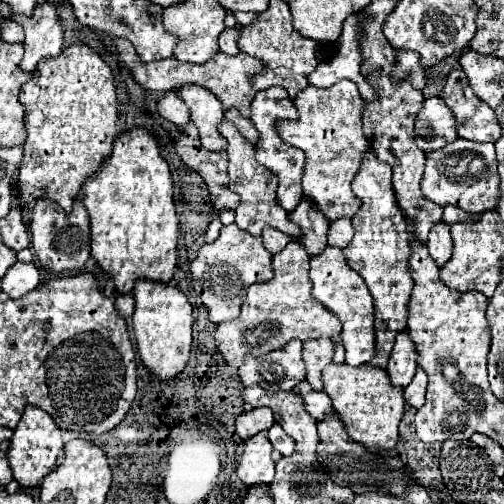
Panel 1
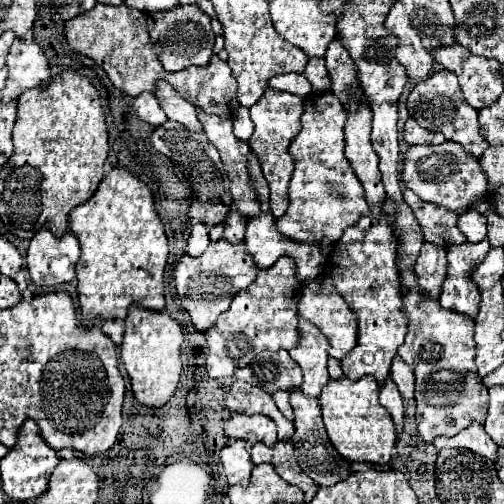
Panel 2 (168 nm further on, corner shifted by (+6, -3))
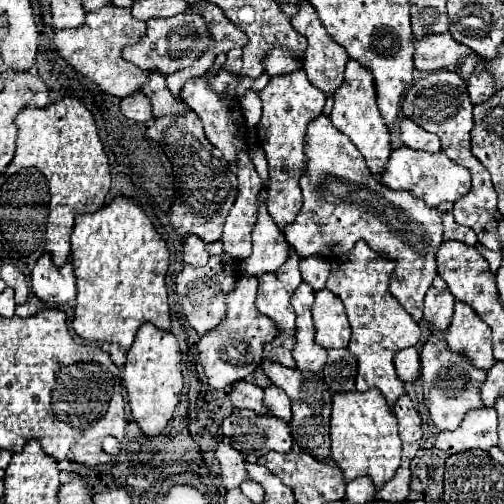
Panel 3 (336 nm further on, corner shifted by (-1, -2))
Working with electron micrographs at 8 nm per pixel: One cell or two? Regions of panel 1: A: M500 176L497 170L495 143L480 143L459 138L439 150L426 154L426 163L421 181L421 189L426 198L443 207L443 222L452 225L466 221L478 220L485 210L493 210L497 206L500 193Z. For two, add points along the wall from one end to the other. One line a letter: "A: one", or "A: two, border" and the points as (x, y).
A: two, border (442, 206), (453, 204), (469, 213), (482, 213)

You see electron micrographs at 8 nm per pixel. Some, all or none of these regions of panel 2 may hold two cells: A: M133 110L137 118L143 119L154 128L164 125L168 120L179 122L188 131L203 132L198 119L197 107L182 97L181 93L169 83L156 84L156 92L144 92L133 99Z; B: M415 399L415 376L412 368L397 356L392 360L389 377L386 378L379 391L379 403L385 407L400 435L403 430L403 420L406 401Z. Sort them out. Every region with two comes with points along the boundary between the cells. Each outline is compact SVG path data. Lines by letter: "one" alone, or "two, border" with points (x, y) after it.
A: two, border (154, 94), (161, 107), (169, 119)
B: two, border (389, 376), (397, 388), (405, 401)

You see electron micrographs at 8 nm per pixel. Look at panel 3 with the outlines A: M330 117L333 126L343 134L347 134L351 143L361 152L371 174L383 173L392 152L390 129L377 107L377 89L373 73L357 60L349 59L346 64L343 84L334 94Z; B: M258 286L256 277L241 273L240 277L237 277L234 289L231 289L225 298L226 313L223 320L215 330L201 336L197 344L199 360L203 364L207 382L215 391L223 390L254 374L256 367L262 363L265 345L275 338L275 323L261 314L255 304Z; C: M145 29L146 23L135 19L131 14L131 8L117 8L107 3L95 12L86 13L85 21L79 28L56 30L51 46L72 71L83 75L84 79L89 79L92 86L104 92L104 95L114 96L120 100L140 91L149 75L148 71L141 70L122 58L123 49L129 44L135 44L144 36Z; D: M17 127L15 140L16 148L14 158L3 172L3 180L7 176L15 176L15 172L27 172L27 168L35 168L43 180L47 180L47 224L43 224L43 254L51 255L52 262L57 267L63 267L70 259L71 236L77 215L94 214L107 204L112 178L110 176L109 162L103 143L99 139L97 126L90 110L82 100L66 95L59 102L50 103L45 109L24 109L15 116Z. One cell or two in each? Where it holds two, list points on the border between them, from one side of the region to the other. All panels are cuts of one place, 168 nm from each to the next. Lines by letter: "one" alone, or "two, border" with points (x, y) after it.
A: one
B: one
C: one
D: one

